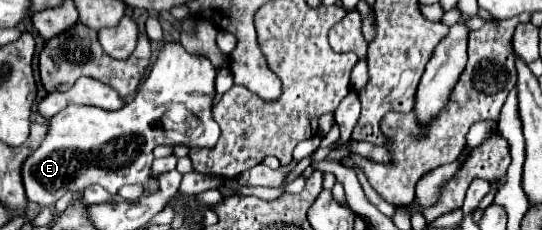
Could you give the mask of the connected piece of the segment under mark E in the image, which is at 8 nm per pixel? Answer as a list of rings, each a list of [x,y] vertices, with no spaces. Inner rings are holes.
[[[165,43],[155,65],[151,67],[149,77],[139,85],[133,99],[119,111],[105,111],[99,107],[81,107],[71,105],[59,115],[49,119],[49,133],[43,139],[41,147],[27,157],[23,163],[23,185],[27,199],[41,207],[53,207],[67,191],[83,193],[91,185],[101,185],[109,193],[117,195],[123,185],[139,183],[145,185],[151,179],[153,149],[157,145],[187,145],[187,147],[213,147],[219,139],[219,125],[215,123],[211,109],[215,105],[215,67],[205,57],[189,55],[181,43]],[[93,151],[93,163],[85,163],[81,155]]]

